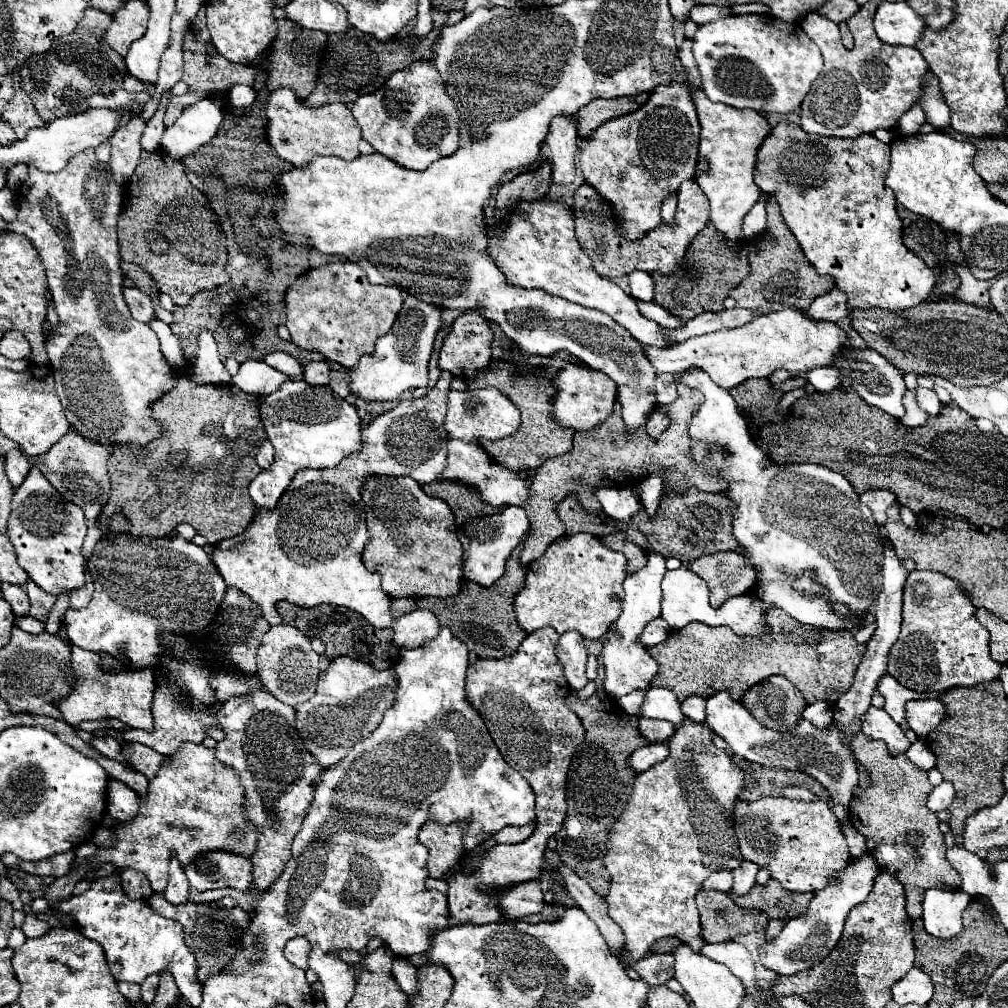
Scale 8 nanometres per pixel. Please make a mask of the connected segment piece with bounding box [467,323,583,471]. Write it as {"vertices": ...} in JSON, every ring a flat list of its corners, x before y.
{"vertices":[[489,323,491,331,493,331,493,357,491,357,491,363,479,371,473,379,467,381,469,389,483,389,483,387,497,387,501,389,501,393,505,397,509,397,509,401,521,411,521,425,519,429,515,431,513,437,507,437,507,439,499,439,499,441,489,441,489,439,479,439,479,445,499,463,503,463,505,467,513,469,513,471,535,471,537,467,541,467,541,463,545,463,547,459,551,457,557,457,557,455,565,455,567,451,571,451,571,443,573,443,573,433,575,429,571,427,563,427,559,425,555,419,553,419,553,397,555,397,555,389,553,389,553,379,557,377,557,373,567,365,567,363,577,363,577,365,583,365,579,363,577,357,569,355,567,351,559,351,551,357,529,357,529,359,523,359,521,353,519,353,519,347,517,343,513,343,511,339,505,337,505,333,501,331,501,327,497,327,497,323]]}

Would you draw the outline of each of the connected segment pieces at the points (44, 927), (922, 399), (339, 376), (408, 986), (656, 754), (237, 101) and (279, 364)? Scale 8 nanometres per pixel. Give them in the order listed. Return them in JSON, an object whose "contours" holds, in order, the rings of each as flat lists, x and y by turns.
{"contours":[[[29,913,27,917,25,917,25,921,23,921,23,925,21,925,21,931,27,935,27,937,41,937,45,931,49,931,51,927,45,923,45,921,41,921,41,919,37,919,33,913]],[[919,387,919,389,917,389,917,403,919,403,919,407,921,407,927,415,937,415,939,409,941,409,941,401,937,399,937,395,935,395,933,389,923,389,923,387]],[[333,371,331,373,331,383,329,383,329,387,337,393,337,395,341,395,343,399,351,399,353,395,351,395,351,389,349,389,349,375,345,373,345,371]],[[395,959,393,961,393,977,397,981,397,985,401,987,401,991,409,997,417,995,419,991,419,981,417,981,417,969,413,965,409,965,409,961,405,959]],[[667,741,665,743,655,743,655,745,645,745,641,749,635,749,627,761,627,765,635,771,635,773,643,773,649,767,653,767,655,763,663,761,669,755,669,747]],[[235,85,229,91,229,101,235,107,249,107,255,101,255,91,251,87,245,87,245,85]],[[269,353,263,361,267,365,271,365,271,367,275,367,277,371,285,373,285,375,291,375,293,379,301,379,303,377,303,365,295,357,287,355,287,353]]]}

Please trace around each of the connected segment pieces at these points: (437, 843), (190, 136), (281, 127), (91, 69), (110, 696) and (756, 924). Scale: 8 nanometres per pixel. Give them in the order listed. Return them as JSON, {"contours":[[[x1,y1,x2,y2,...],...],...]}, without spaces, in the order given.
{"contours":[[[425,823,419,841,429,849,427,869,435,879,447,879,459,871,461,861,461,823,457,827,441,827,439,823]],[[217,93,211,95,211,99,197,101,195,105,185,107,177,121,165,129,161,147,169,155,173,155,173,159,181,159,211,141,223,121,223,111,217,103,221,103,225,97,227,95]],[[277,89,269,93,265,105,267,117,267,141,273,145,277,155,295,167,305,167,309,159,317,155,335,155,345,161,353,161,359,157,359,139,361,129,351,115,351,109,343,103,329,103,321,107,303,105,291,89]],[[89,7,85,17,73,33,53,41,51,49,43,55,33,55,21,67,21,85,25,93,37,105,37,113,43,121,53,121,65,115,77,115,87,109,85,99,95,93,111,93,121,89,121,75,127,73,125,61,111,47,107,47,105,31,111,23,111,15]],[[73,645,71,651,71,671,73,671,73,687,71,693,57,701,57,709,61,717,69,725,79,725,81,721,101,721,101,719,119,719,131,729,145,729,153,725,151,717,151,701,155,691,153,671,105,671,101,667,101,657,93,651,85,651]],[[701,889,697,893,697,907,701,913,703,939,707,943,735,939,739,933,767,927,767,921,765,917,761,917,761,913,737,907,733,899,721,891]]]}

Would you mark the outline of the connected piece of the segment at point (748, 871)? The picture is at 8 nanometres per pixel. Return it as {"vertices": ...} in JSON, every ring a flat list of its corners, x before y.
{"vertices":[[743,861,735,871,735,883,733,883,733,893,735,895,745,895,749,893,749,889,755,885,755,875,757,875,759,867,755,863,749,863,749,861]]}

